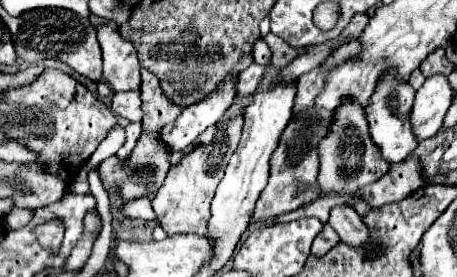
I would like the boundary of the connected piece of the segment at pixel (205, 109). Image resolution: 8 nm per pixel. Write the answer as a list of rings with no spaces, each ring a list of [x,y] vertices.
[[[237,78],[227,80],[219,92],[207,96],[203,102],[197,102],[197,106],[183,108],[181,116],[175,122],[161,128],[159,140],[163,142],[163,146],[171,154],[185,150],[201,132],[205,132],[225,114],[227,106],[231,106],[235,98],[235,86]]]

